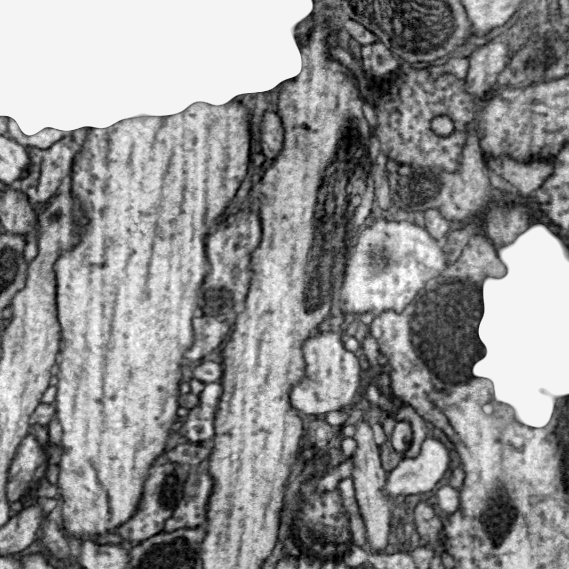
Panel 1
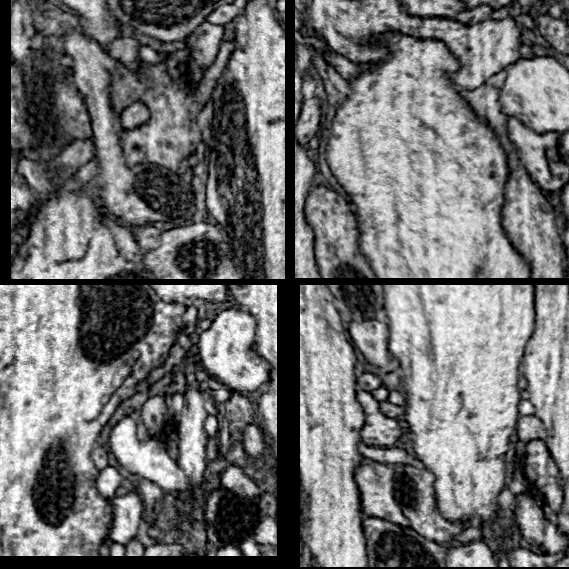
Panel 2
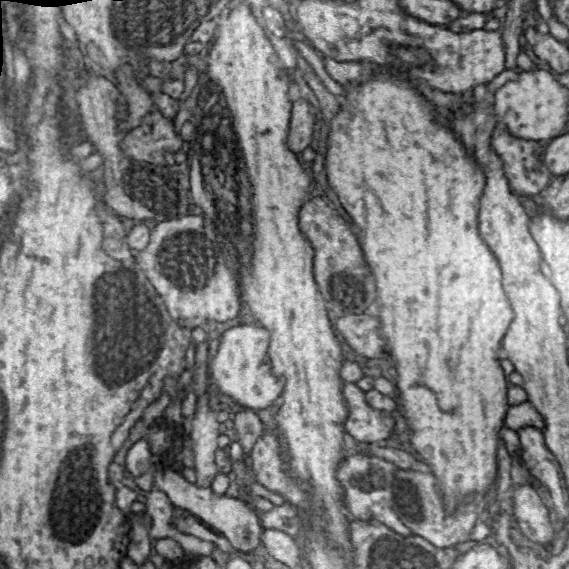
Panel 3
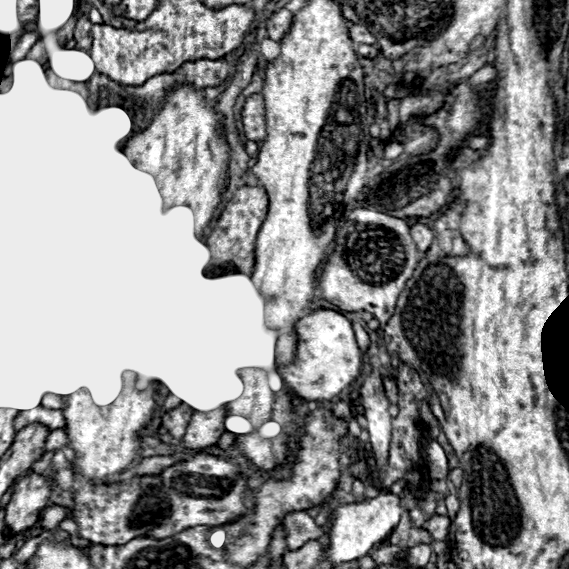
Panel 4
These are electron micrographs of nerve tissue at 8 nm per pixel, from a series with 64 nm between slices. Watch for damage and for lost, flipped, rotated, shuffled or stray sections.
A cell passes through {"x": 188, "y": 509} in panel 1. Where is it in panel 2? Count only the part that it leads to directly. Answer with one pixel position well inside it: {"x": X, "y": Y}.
{"x": 375, "y": 479}

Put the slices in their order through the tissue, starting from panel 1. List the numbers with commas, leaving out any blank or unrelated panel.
1, 2, 3, 4

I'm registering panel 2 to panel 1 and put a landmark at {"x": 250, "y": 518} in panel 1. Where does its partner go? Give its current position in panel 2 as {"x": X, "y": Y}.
{"x": 327, "y": 512}

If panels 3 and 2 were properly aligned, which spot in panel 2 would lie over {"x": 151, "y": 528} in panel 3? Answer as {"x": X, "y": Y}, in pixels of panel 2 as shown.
{"x": 138, "y": 514}

